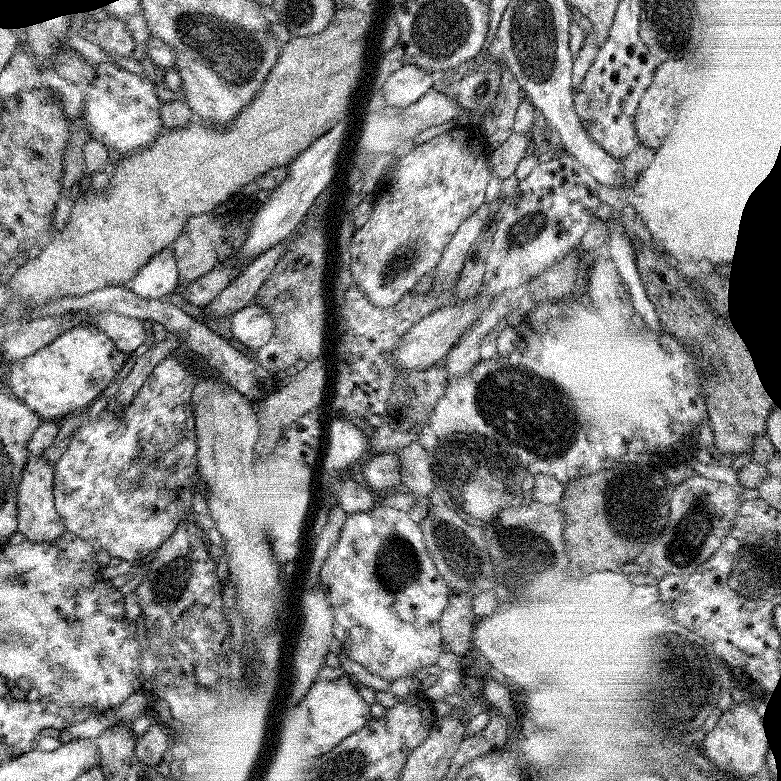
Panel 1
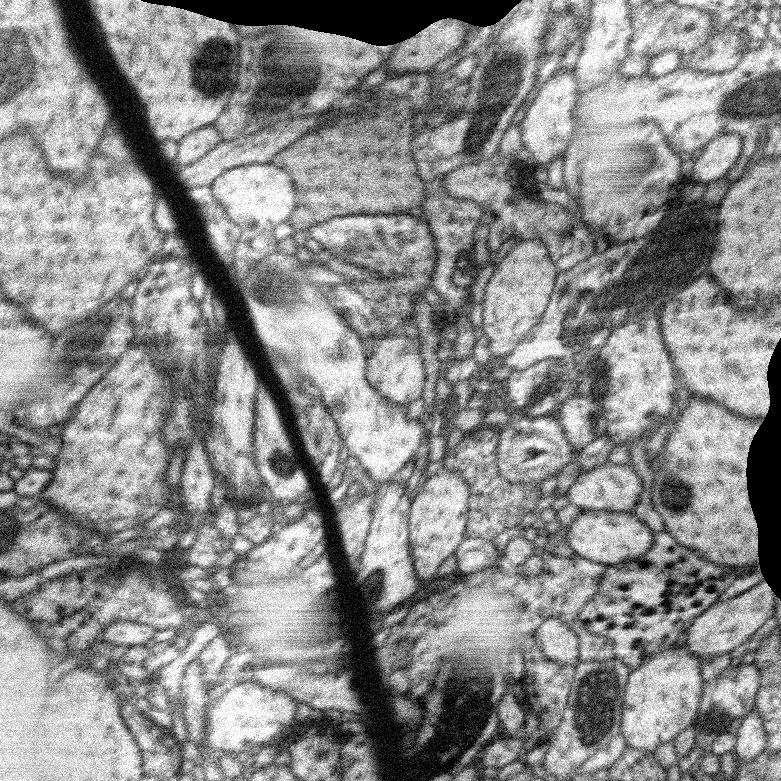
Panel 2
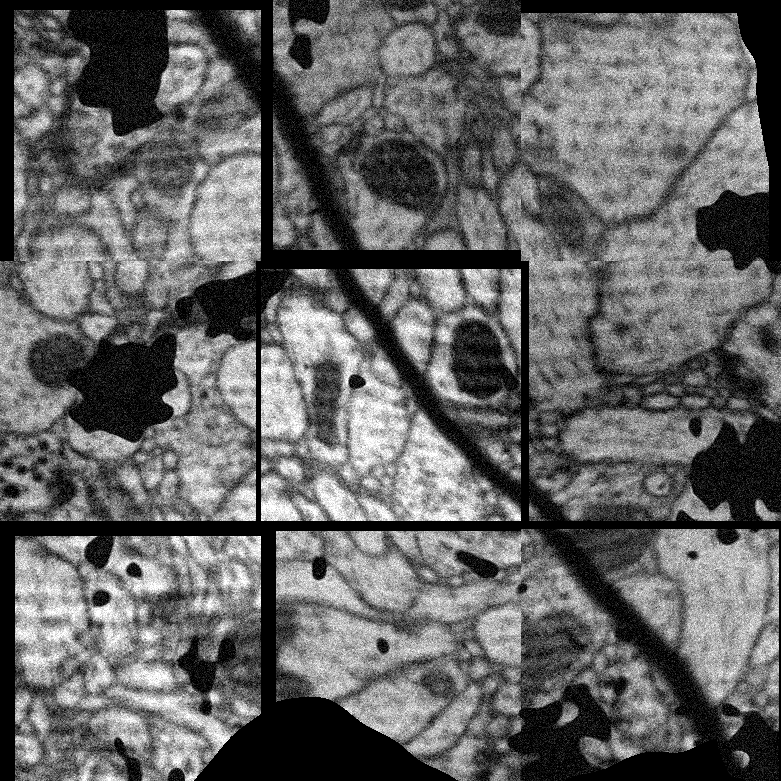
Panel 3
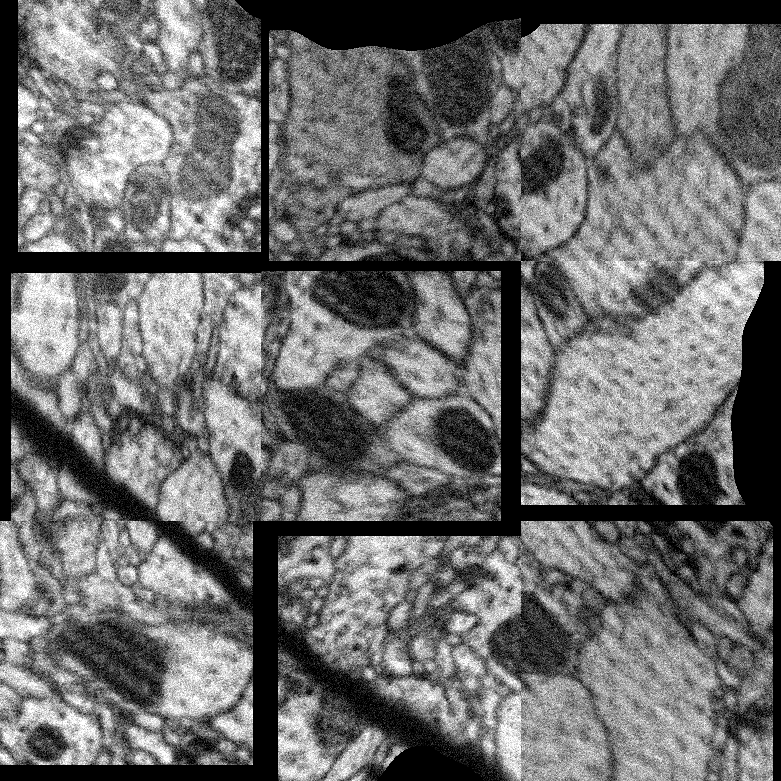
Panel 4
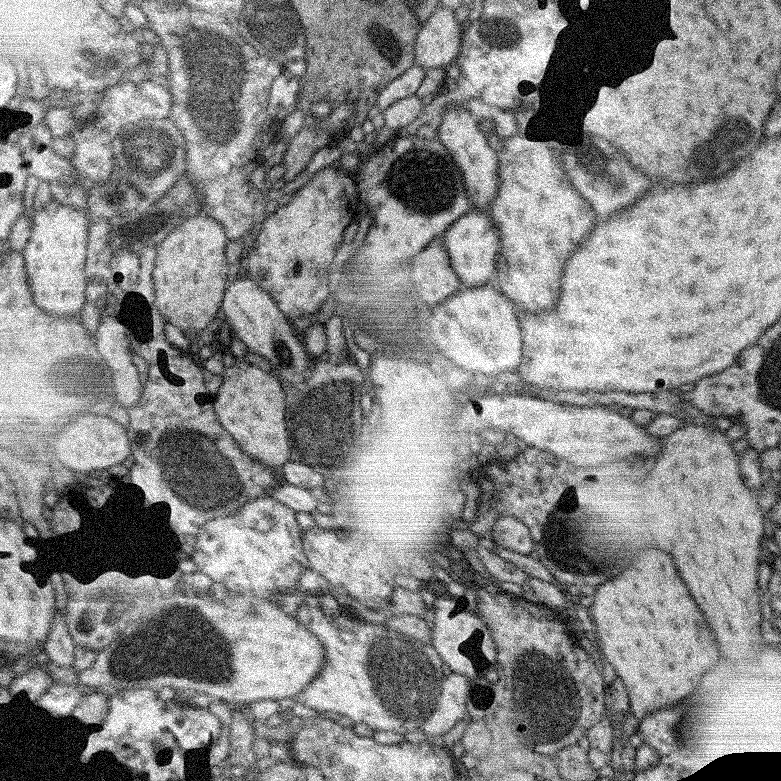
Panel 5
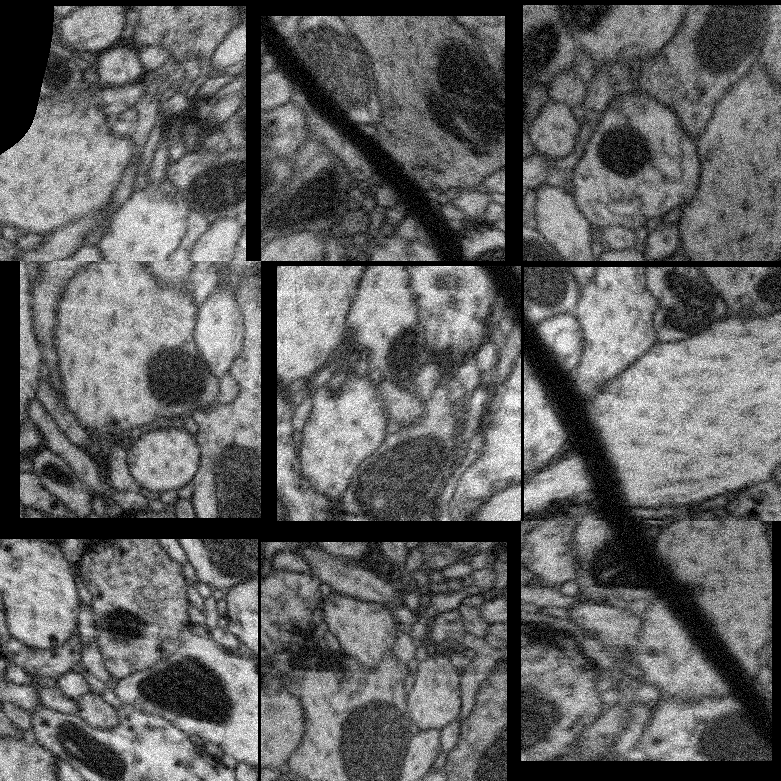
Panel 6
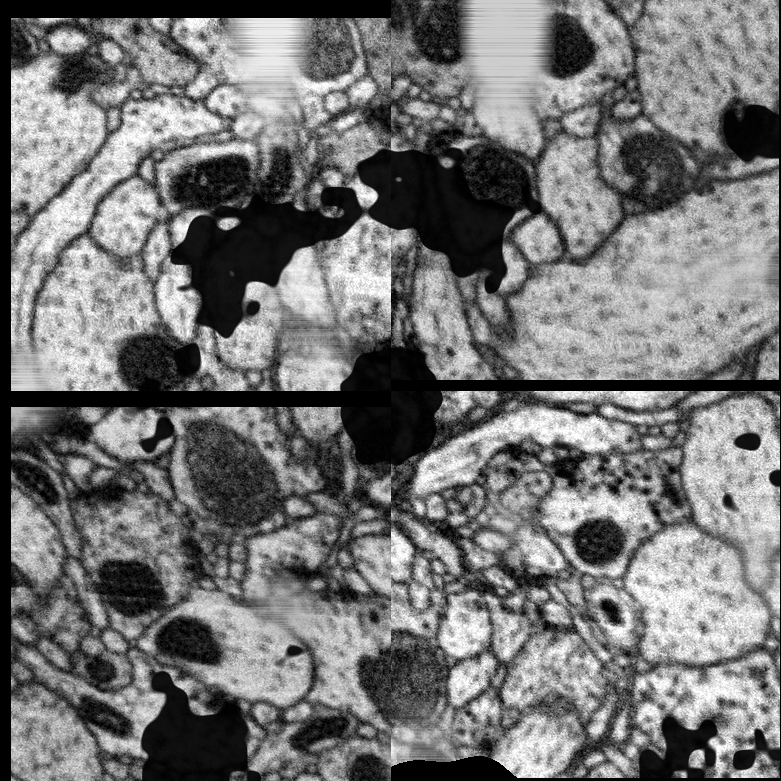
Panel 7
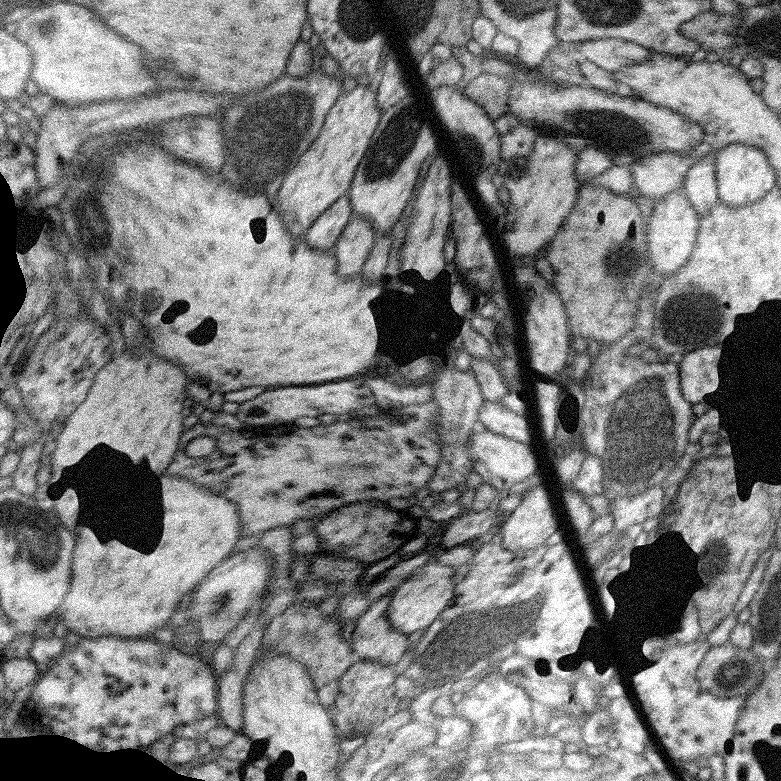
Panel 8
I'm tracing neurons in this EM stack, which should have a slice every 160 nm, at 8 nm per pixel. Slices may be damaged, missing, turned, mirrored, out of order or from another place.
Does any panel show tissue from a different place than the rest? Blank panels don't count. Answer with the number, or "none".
1

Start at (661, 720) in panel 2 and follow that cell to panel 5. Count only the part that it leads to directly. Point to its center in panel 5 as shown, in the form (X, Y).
(9, 588)

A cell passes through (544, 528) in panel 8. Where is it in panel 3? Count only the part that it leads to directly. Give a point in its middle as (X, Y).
(387, 584)

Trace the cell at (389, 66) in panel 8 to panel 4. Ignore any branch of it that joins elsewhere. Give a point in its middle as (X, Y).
(445, 325)

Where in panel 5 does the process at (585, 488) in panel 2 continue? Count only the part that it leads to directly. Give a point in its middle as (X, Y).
(113, 339)

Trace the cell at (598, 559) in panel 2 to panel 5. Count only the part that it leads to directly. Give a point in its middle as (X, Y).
(91, 442)

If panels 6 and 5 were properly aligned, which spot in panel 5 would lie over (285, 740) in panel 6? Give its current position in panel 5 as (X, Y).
(282, 666)

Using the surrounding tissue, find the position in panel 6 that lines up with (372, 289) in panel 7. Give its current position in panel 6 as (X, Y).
(468, 289)

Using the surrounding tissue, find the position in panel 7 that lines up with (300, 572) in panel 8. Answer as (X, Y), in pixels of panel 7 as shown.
(568, 604)

